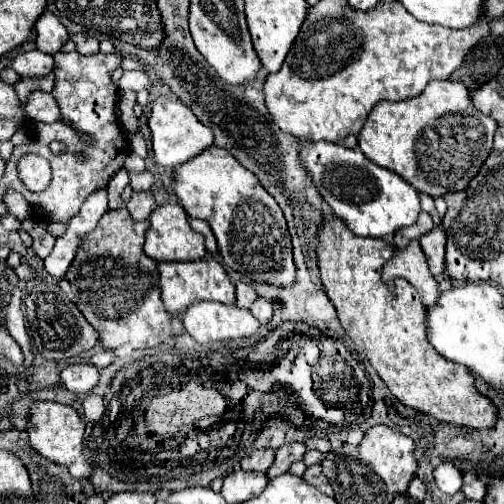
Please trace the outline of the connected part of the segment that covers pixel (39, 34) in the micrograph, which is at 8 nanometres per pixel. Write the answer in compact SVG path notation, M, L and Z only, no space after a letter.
M44 11L36 23L36 47L40 51L54 55L66 41L68 41L68 31L60 23L60 19L54 13Z

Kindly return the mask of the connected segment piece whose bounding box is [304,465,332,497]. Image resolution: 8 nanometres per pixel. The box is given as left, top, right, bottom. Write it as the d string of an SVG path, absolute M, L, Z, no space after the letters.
M312 465L312 467L308 467L308 469L306 469L306 473L304 473L304 479L306 479L306 483L310 483L310 485L318 487L322 493L326 493L326 495L330 495L330 497L332 497L332 487L330 487L328 479L322 475L320 465Z

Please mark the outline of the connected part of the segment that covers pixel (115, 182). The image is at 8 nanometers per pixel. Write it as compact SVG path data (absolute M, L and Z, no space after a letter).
M122 168L119 172L115 173L110 179L107 185L108 193L108 208L110 210L117 209L124 206L124 202L121 199L122 191L130 182L130 176L128 172Z

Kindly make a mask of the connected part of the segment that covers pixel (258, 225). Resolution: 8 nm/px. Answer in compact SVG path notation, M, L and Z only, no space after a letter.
M212 145L182 163L174 171L172 191L192 219L204 219L212 227L222 259L230 269L276 287L294 283L296 267L282 209L264 191L258 177L246 171L226 149Z

